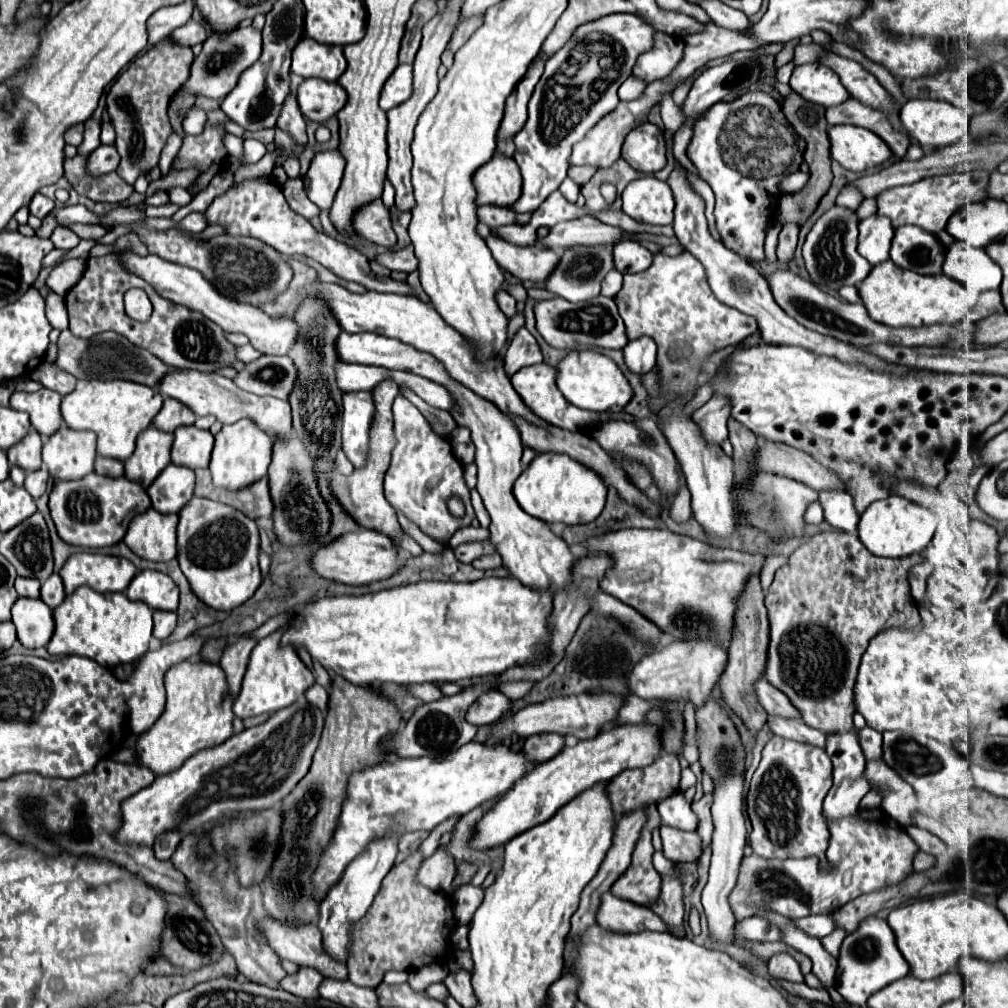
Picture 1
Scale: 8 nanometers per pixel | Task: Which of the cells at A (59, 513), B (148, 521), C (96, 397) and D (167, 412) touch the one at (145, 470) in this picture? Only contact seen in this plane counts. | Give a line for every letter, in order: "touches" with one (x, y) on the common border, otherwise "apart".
A: touches (135, 480)
B: apart
C: touches (135, 443)
D: touches (160, 429)

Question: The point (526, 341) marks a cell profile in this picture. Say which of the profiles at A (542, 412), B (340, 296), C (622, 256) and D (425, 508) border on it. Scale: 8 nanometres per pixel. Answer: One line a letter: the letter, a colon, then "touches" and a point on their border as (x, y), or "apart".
A: touches (525, 367)
B: touches (503, 367)
C: apart
D: apart

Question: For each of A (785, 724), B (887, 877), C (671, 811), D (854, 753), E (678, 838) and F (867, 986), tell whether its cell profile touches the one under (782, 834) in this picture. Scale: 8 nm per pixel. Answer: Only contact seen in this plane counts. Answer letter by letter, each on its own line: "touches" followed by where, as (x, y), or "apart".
A: touches (799, 741)
B: touches (785, 859)
C: apart
D: touches (829, 788)
E: apart
F: apart

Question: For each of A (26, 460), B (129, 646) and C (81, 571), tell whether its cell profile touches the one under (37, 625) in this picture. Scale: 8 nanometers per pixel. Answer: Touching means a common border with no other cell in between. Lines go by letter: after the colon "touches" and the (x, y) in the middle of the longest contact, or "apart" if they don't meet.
A: apart
B: touches (53, 628)
C: apart

